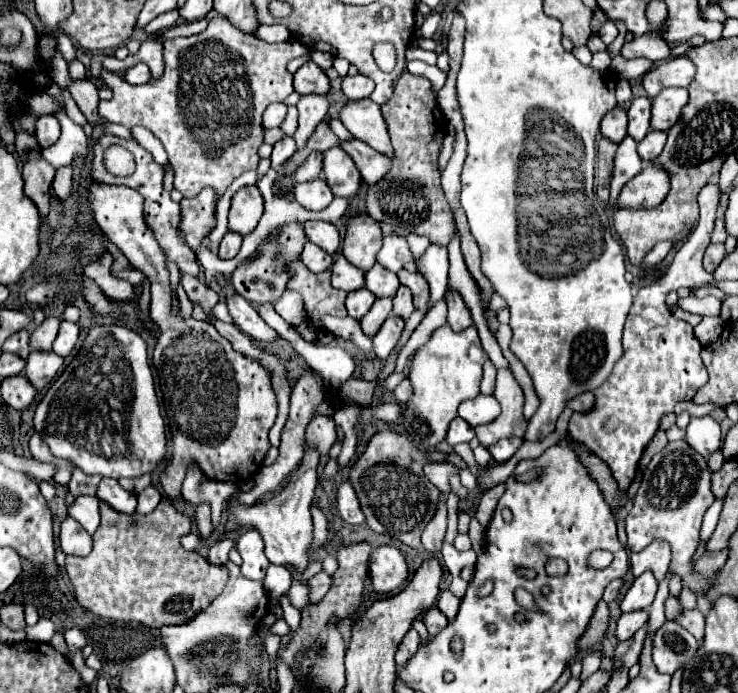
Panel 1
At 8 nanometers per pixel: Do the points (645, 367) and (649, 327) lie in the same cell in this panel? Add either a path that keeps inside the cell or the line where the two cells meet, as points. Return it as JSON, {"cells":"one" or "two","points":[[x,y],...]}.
{"cells":"one","points":[[653,346]]}

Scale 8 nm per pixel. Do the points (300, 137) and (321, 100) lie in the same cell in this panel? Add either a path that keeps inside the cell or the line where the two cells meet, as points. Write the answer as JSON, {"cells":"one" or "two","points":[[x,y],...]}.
{"cells":"one","points":[[317,114]]}

